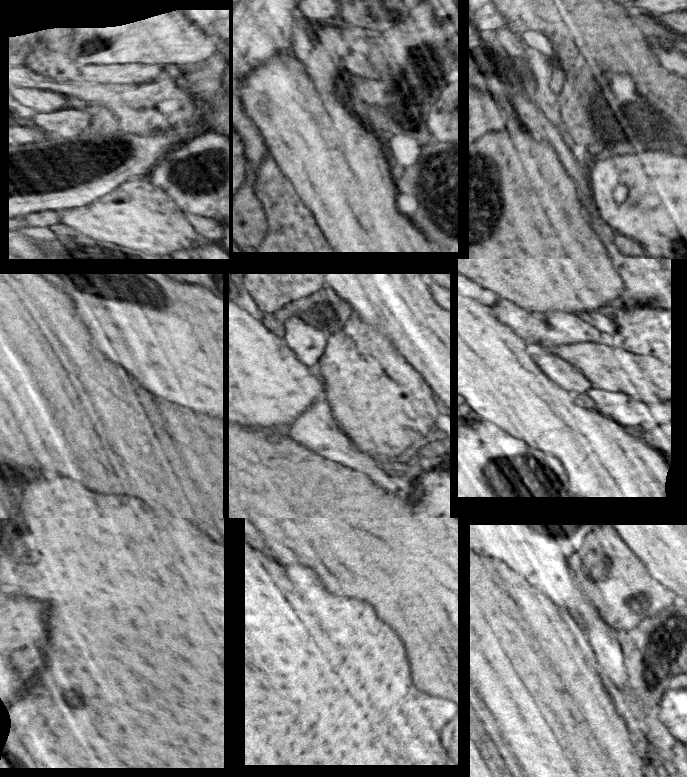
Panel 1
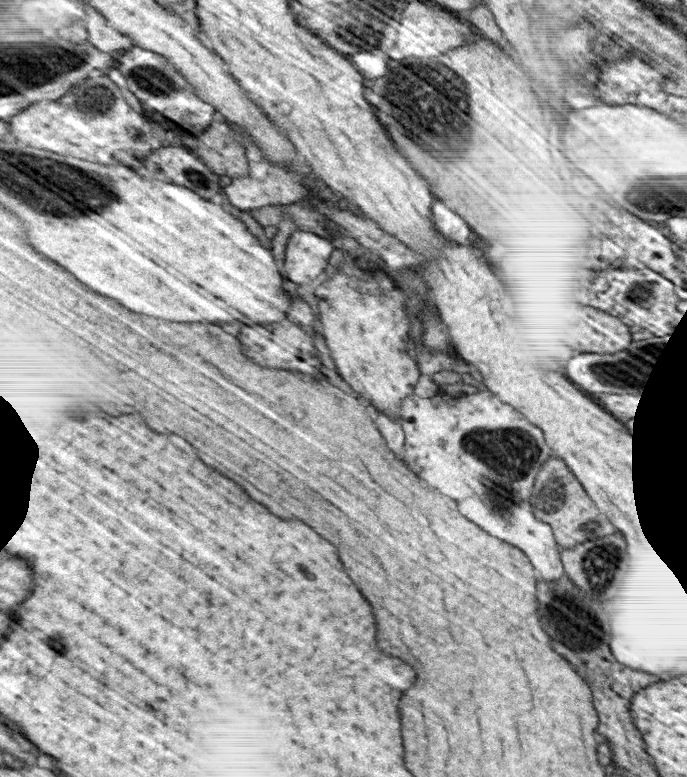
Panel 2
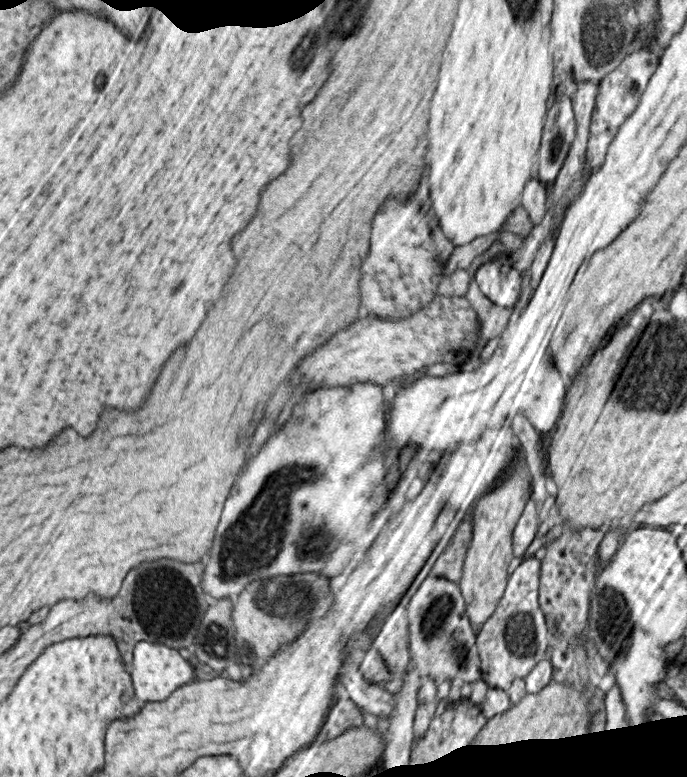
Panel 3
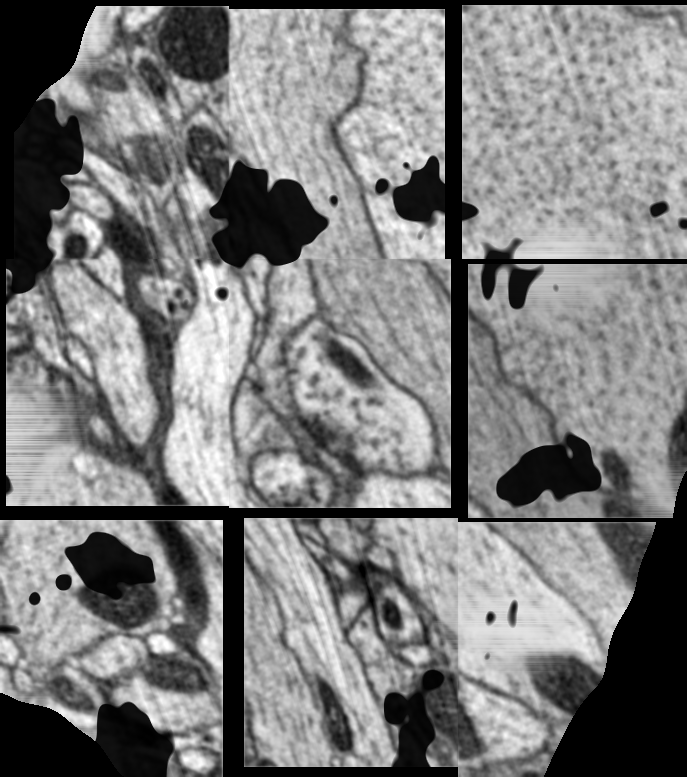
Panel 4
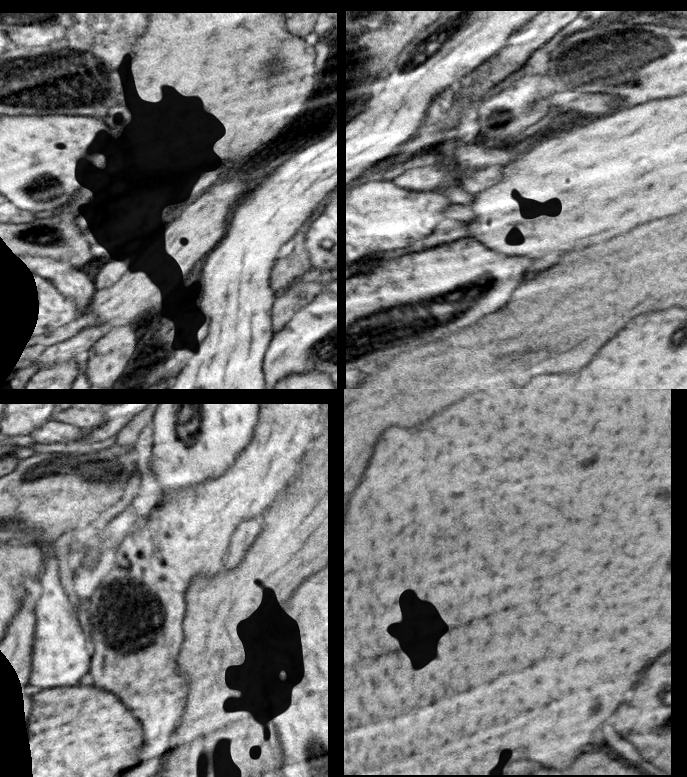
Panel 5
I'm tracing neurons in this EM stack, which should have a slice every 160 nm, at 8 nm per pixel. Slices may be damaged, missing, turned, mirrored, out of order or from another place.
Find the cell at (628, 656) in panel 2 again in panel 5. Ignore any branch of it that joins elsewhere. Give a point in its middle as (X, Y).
(59, 654)

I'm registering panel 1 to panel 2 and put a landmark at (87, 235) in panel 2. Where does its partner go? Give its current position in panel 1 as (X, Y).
(107, 311)

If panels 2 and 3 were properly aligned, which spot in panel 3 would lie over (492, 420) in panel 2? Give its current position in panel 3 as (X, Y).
(358, 494)

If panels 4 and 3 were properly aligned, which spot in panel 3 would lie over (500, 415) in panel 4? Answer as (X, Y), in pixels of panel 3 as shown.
(340, 157)

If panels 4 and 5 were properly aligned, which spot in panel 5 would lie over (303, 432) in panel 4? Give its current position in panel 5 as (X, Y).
(368, 260)

